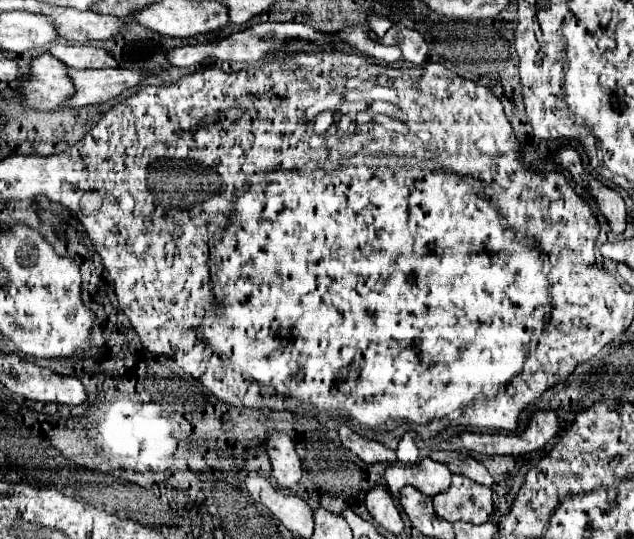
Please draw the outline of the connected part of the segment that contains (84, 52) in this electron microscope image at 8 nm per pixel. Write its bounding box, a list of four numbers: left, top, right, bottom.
[49,43,119,69]

